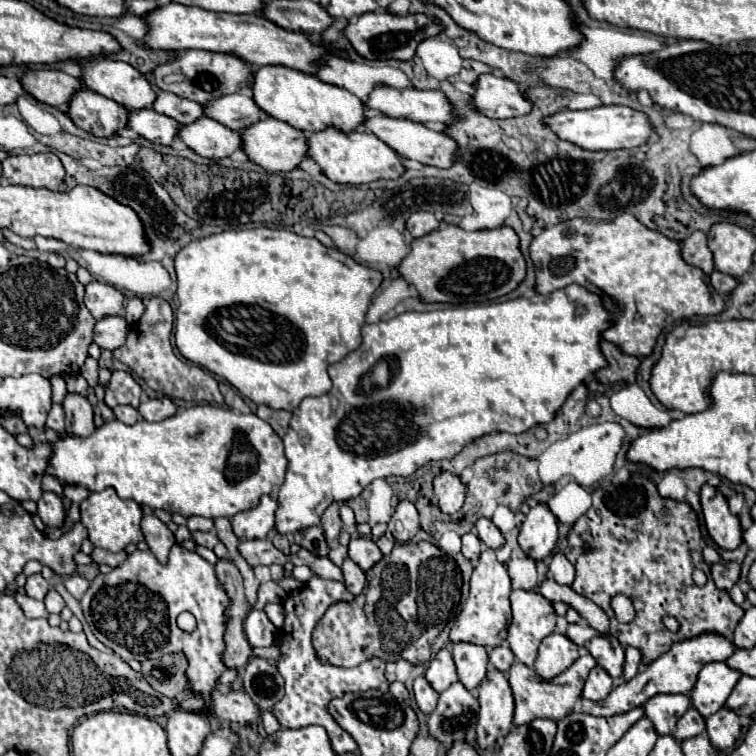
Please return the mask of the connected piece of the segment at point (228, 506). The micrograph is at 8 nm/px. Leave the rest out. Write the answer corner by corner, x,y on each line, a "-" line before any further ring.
194,405
194,407
184,409
184,411
172,415
172,417
168,417
164,421
158,421
158,423
150,423
150,421
144,421
144,419
140,419
134,425
124,425
124,423
120,423
116,419
106,421
100,427
96,427
94,433
88,435
88,437
78,437
78,435
68,435
68,433
58,435
56,441
50,441
50,449
52,449
52,455
48,457
46,475
56,477
60,483
78,485
78,487
84,487
88,491
102,491
106,487
114,487
116,493
122,499
134,499
140,505
148,505
148,507
154,507
154,509
166,509
168,513
180,513
182,517
192,517
192,515
202,515
202,517
210,517
210,519
234,517
240,511
252,509
252,505
256,505
256,501
264,493
272,495
284,483
284,473
286,473
286,457
284,457
282,439
274,433
274,429
266,421
262,421
258,415
252,415
252,413
244,415
244,413
224,409
224,407
216,407
216,405

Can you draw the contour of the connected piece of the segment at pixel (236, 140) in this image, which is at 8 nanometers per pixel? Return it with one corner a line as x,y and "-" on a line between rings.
202,117
192,125
184,125
178,137
198,155
208,159
224,159
230,157
234,151
242,149
240,131
228,129
226,125
210,117

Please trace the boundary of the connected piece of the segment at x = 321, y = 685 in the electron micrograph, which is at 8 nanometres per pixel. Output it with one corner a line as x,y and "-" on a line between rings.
312,577
298,595
288,597
282,607
284,607
284,625
278,635
278,673
286,681
286,695
282,701
274,705
274,715
282,727
290,729
300,729
306,725
322,725
332,741
332,749
336,755
356,751
356,741
336,723
336,719
328,713
328,703
332,699
344,697
346,693
356,693
356,691
368,691
368,689
378,689
382,693
388,691
390,683
384,677
384,661
380,657
372,657
364,663
360,663
354,669
340,669
340,667
330,667
322,665
316,659
316,653
312,651
312,629
318,621
324,617
328,607
334,603
352,603
356,595
352,595
342,583
338,581
324,581
320,577

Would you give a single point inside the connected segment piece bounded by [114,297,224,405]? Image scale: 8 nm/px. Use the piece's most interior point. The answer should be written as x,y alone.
148,351

